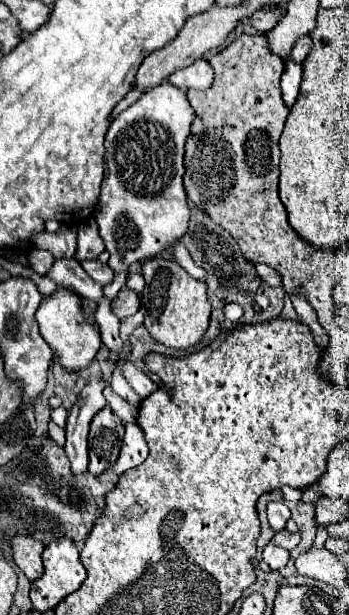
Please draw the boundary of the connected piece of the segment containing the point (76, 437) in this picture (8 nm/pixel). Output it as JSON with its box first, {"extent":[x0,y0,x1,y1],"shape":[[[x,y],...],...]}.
{"extent":[66,377,106,475],"shape":[[[90,377],[86,387],[82,389],[78,403],[72,407],[66,423],[66,455],[70,459],[70,469],[74,475],[82,475],[88,471],[88,427],[92,417],[106,407],[106,399],[102,395],[104,381],[98,377]]]}

